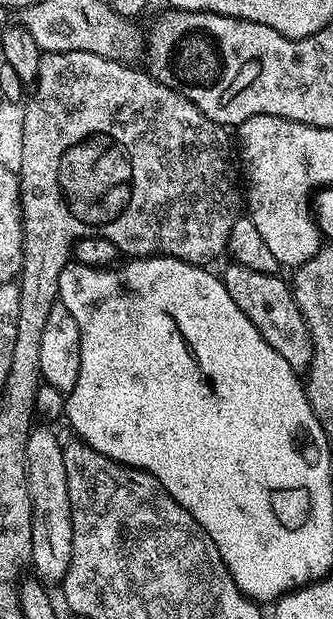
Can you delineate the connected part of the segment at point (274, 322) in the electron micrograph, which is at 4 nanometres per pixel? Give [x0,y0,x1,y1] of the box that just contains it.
[223,262,313,373]

